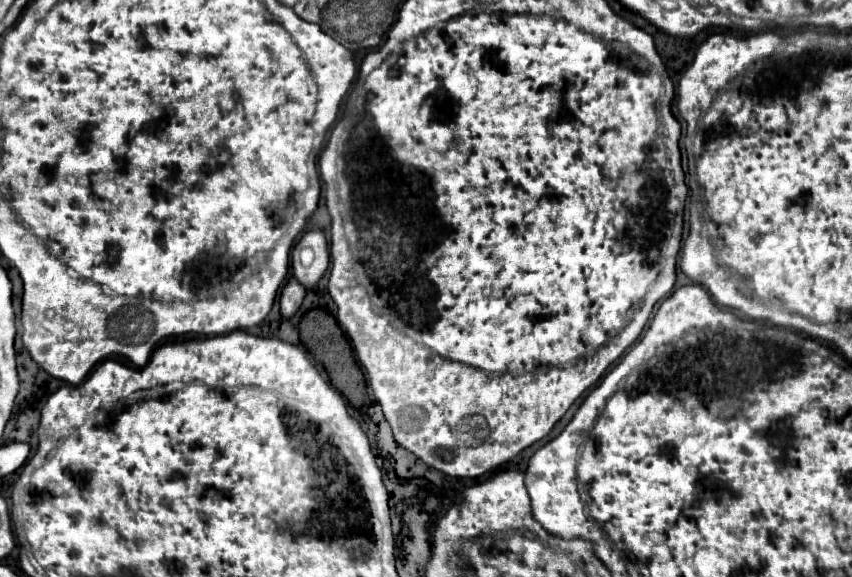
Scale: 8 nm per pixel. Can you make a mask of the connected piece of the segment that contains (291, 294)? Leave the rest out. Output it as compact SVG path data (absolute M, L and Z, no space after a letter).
M289 278L285 288L281 290L281 298L279 298L281 314L285 318L291 318L299 310L301 302L303 302L303 296L305 296L305 286L301 286L295 278Z

